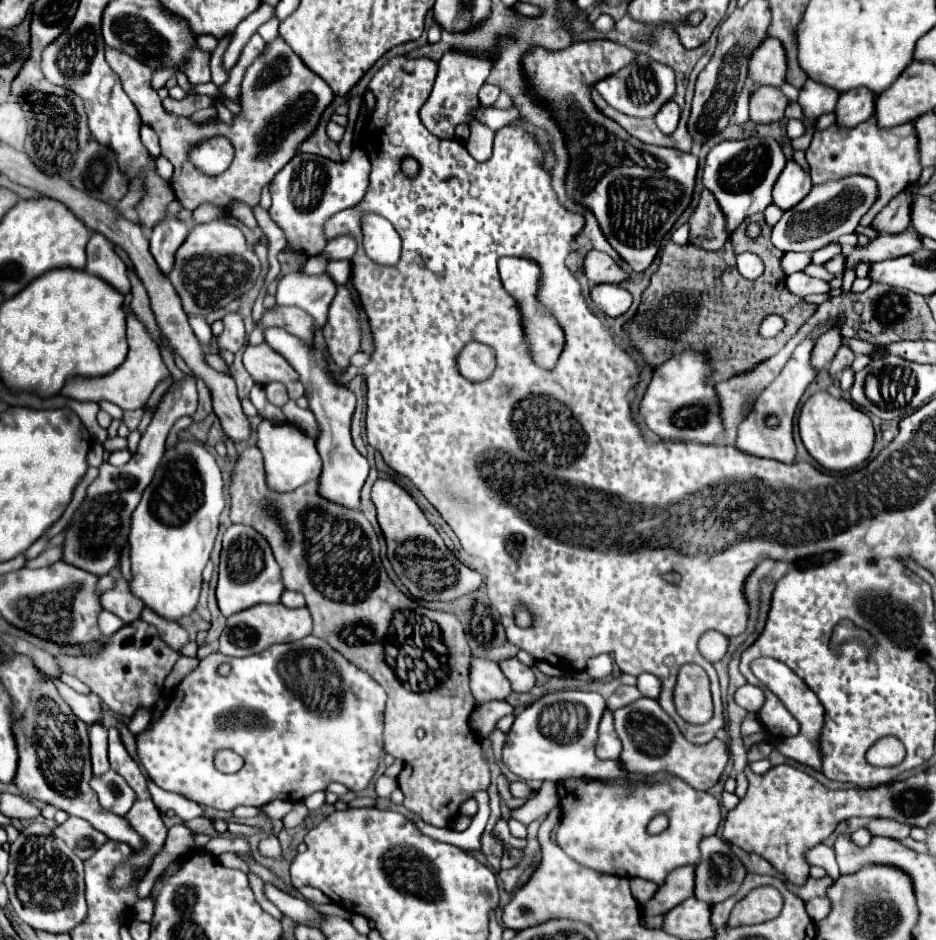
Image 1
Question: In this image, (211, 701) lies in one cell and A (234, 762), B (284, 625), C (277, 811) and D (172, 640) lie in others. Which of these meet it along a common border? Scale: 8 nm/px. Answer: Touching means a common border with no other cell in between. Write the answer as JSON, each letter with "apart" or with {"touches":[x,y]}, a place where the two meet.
{"A":{"touches":[234,752]},"B":{"touches":[264,649]},"C":{"touches":[280,800]},"D":"apart"}

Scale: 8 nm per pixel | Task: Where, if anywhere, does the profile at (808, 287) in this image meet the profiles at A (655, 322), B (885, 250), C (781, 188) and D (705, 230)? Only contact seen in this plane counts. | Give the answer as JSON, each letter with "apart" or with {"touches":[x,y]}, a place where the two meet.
{"A":{"touches":[790,291]},"B":"apart","C":"apart","D":"apart"}

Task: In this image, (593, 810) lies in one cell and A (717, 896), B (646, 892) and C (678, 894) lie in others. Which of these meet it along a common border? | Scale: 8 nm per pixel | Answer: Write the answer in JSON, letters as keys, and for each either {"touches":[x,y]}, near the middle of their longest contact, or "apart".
{"A":{"touches":[699,844]},"B":{"touches":[645,879]},"C":{"touches":[676,868]}}

